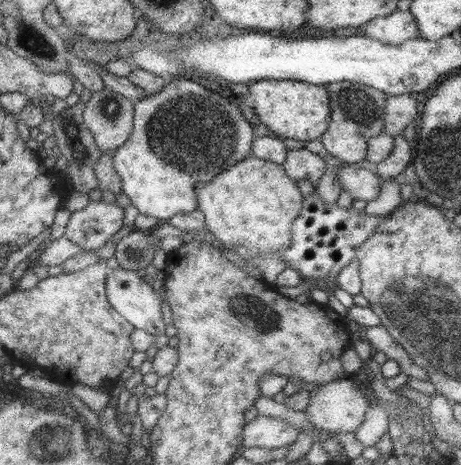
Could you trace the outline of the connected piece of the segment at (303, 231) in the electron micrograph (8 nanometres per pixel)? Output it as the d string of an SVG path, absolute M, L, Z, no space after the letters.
M314 191L304 198L299 216L291 226L291 246L285 246L279 254L289 268L301 273L303 279L323 279L332 288L337 285L339 271L355 259L359 247L377 231L383 221L385 216L369 215L352 206L344 209L337 202L327 205Z

